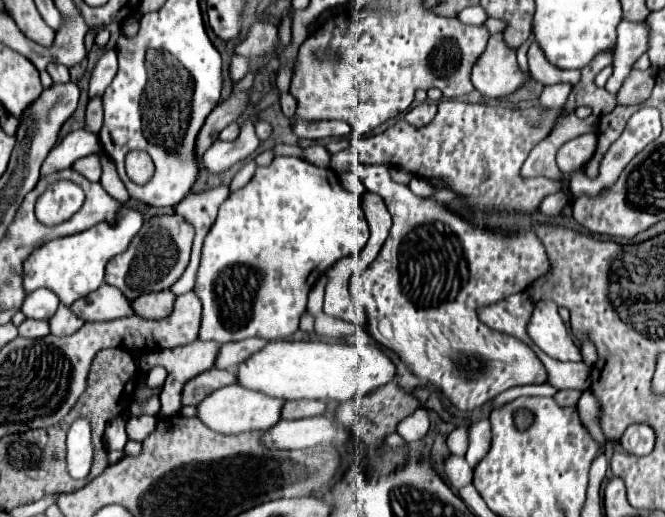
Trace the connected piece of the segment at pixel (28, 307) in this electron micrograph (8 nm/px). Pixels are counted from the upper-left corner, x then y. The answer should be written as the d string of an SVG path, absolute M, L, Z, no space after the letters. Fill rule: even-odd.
M39 288L35 292L31 292L23 306L21 306L21 312L27 316L27 318L35 318L35 320L49 320L55 310L59 306L59 298L55 292L47 290L47 288Z

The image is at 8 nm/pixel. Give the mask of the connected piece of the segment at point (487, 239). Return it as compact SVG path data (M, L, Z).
M353 164L349 170L363 180L369 192L379 194L385 200L393 218L389 238L385 240L379 256L361 276L353 276L349 286L353 300L359 298L367 312L369 334L401 356L415 376L427 378L435 384L459 410L473 410L513 386L543 384L547 376L535 352L517 338L489 328L477 314L479 308L491 306L515 292L523 292L533 280L551 270L549 256L539 238L529 230L505 234L501 230L481 228L449 210L445 204L433 198L419 198L409 190L409 186L393 182L385 166Z

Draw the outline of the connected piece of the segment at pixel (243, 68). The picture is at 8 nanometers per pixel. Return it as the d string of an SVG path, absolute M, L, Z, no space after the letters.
M233 56L233 60L231 60L231 78L235 80L235 82L239 82L245 74L247 74L247 70L249 70L249 60L247 58L243 58L243 56Z

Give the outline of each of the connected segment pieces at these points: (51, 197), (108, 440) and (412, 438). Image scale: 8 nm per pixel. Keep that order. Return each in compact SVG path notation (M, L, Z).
M57 180L51 184L35 204L35 216L47 226L69 220L85 202L85 192L71 180Z
M115 418L115 422L109 422L105 428L105 446L107 450L121 450L127 442L127 432L125 432L125 420Z
M419 408L415 414L407 416L405 422L401 422L397 426L397 434L405 440L405 442L417 442L423 440L429 432L429 416L423 408Z

